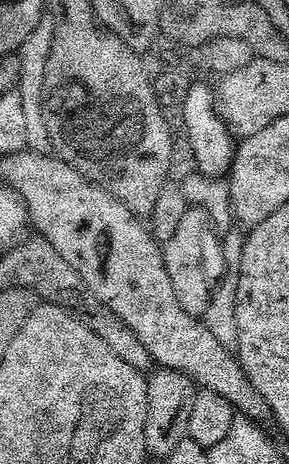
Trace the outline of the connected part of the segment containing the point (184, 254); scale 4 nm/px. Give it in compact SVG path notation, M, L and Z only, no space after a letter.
M190 207L187 214L183 214L183 222L171 238L169 244L164 245L163 255L167 274L171 278L171 286L175 290L175 298L179 298L179 306L187 310L187 314L204 318L207 306L211 306L211 298L221 282L222 273L219 271L219 236L215 231L213 220L201 207Z

